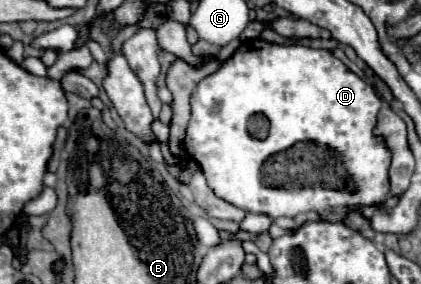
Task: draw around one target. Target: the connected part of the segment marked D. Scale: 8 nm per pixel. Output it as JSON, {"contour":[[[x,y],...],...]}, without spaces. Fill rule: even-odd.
{"contour":[[[262,38],[246,40],[214,74],[198,82],[190,106],[192,114],[184,138],[186,158],[200,164],[206,182],[216,196],[246,212],[258,212],[270,218],[294,218],[308,212],[320,214],[328,206],[370,206],[388,198],[390,154],[382,138],[372,134],[380,110],[380,98],[372,86],[350,72],[328,50],[316,50],[302,44],[280,46]],[[256,114],[270,122],[264,140],[248,134],[248,124],[252,124],[252,116]]]}

